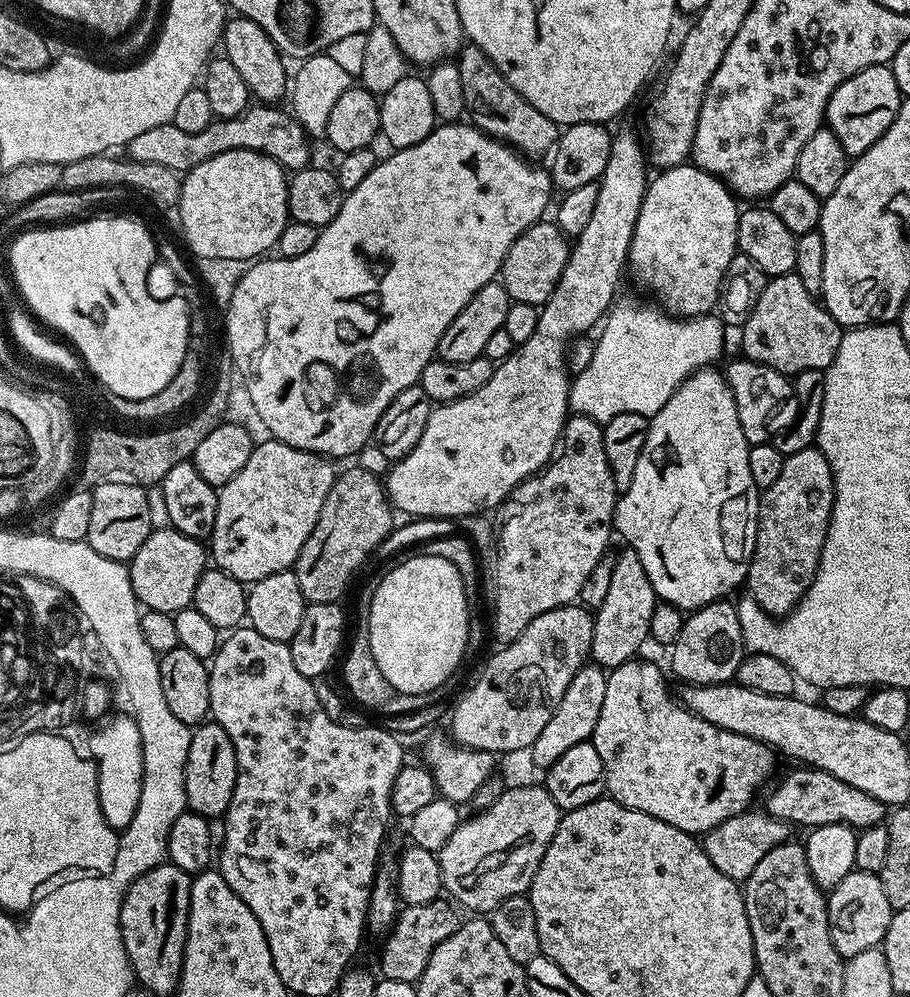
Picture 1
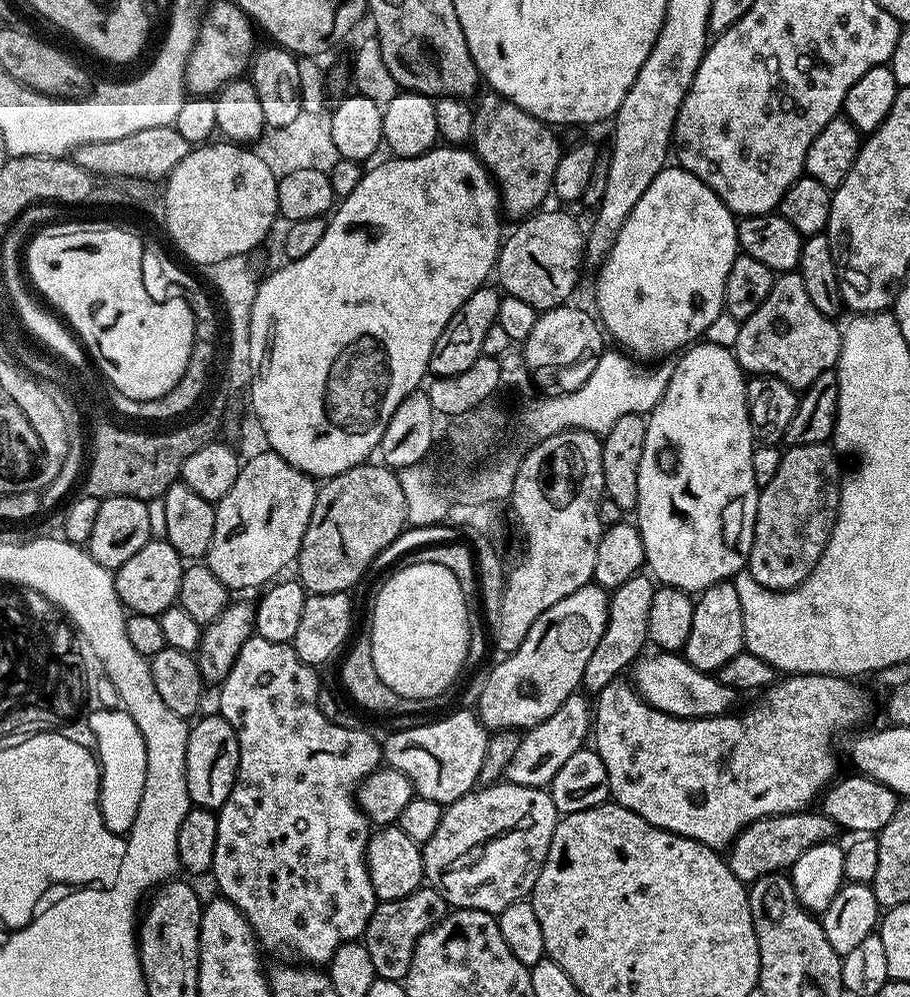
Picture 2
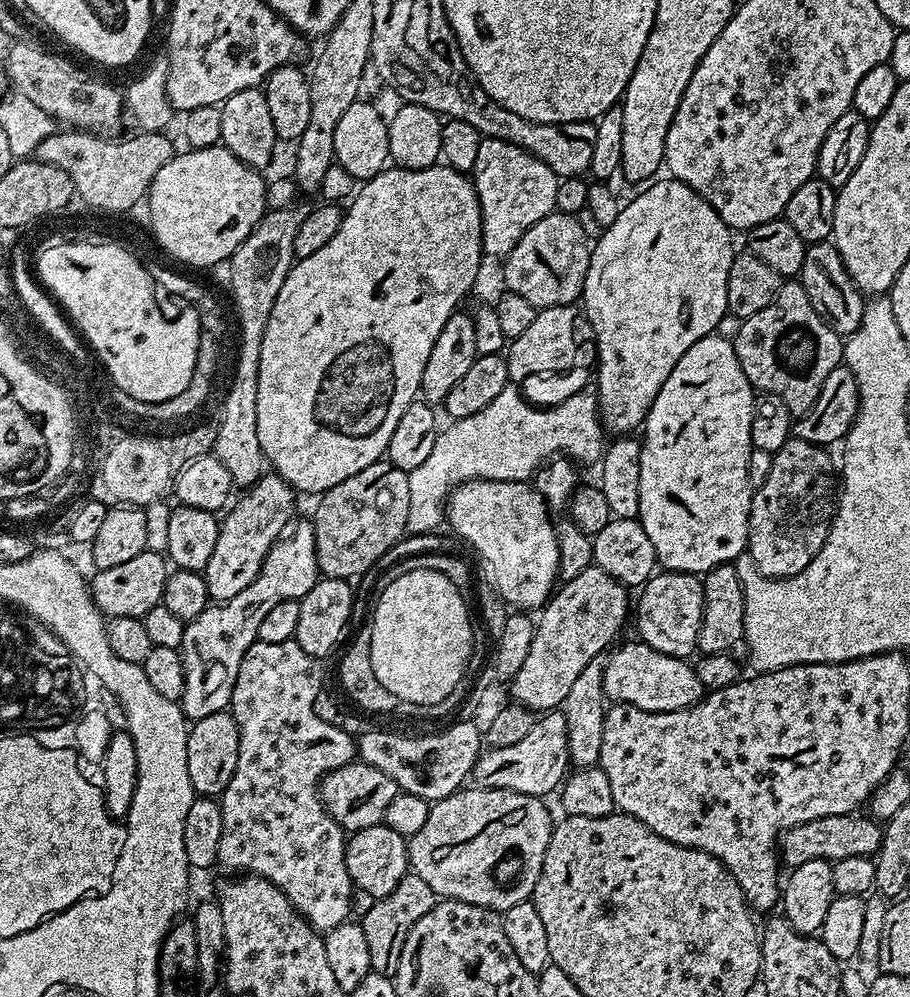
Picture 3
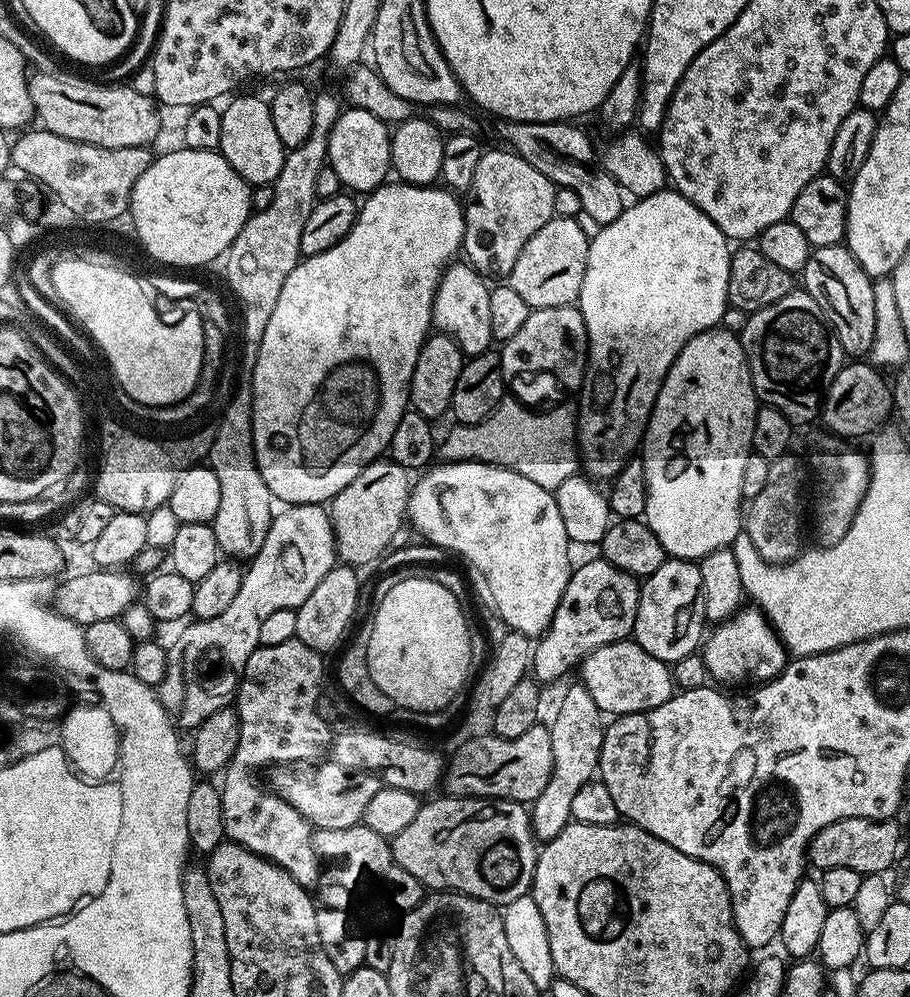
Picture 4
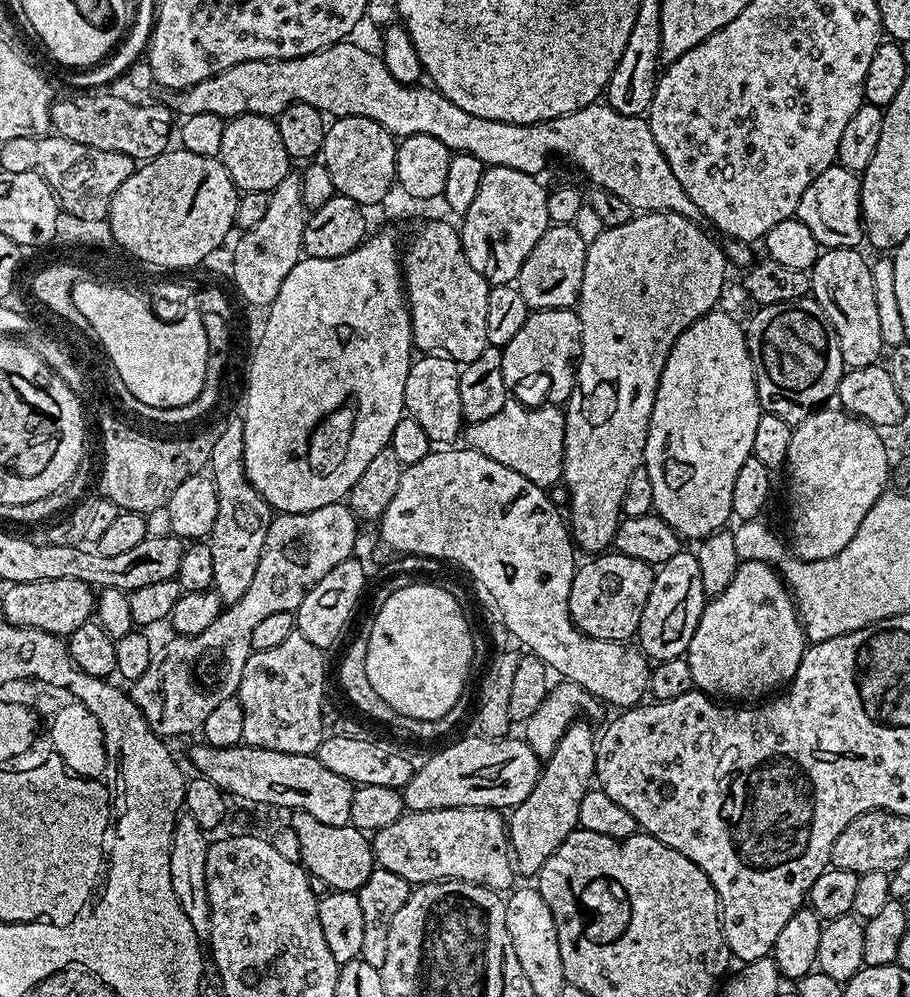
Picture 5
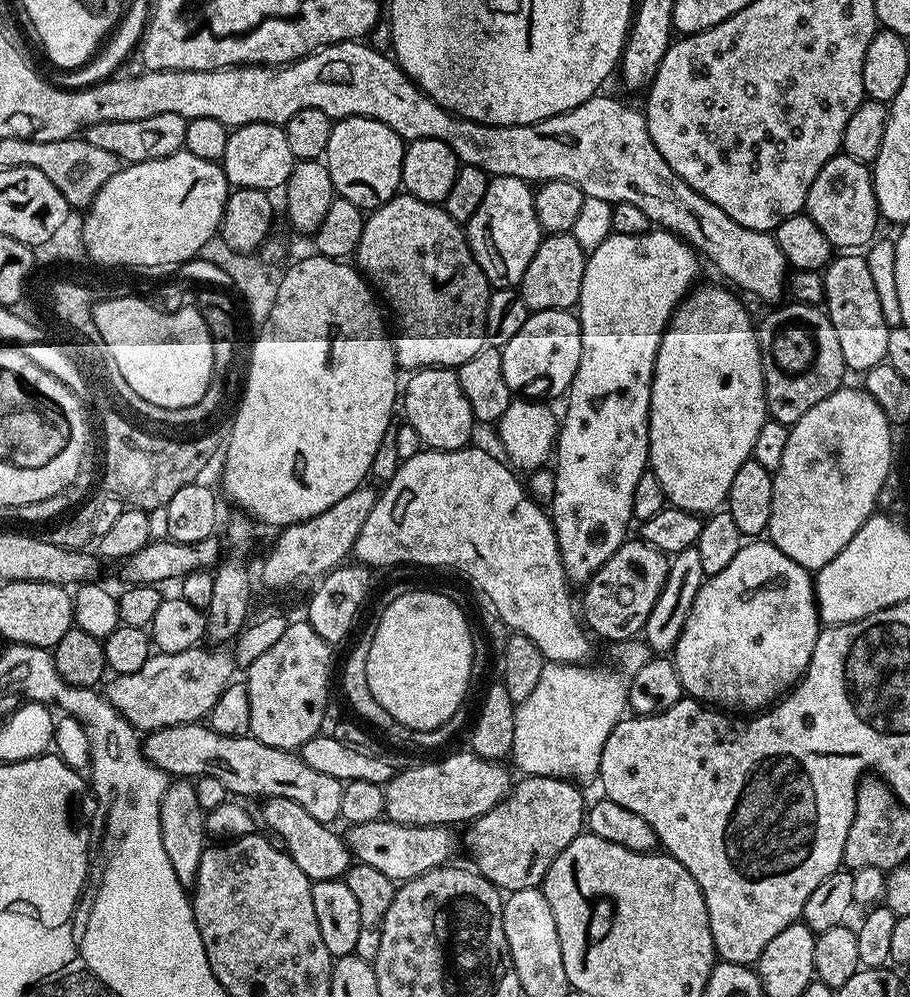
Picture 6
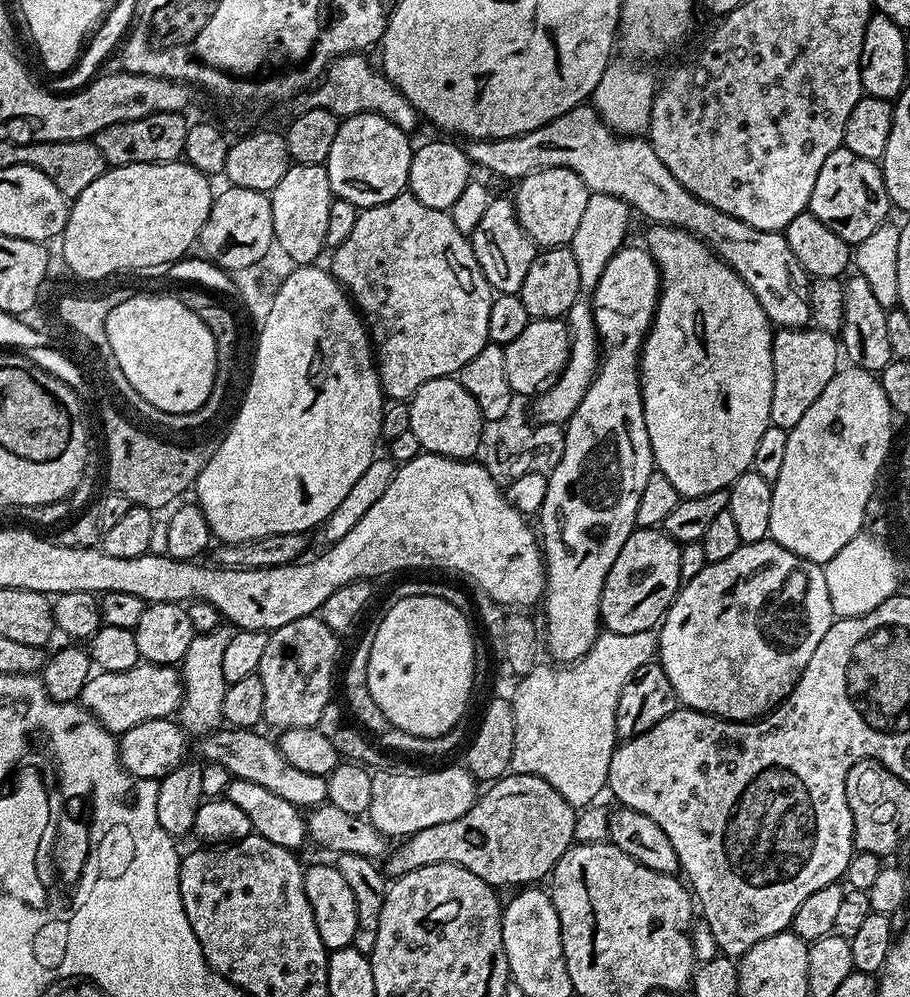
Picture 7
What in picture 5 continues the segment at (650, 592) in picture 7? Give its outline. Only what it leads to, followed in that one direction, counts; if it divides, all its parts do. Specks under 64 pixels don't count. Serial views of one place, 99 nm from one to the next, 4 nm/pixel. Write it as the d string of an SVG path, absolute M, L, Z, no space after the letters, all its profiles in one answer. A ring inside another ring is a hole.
M615 550L605 551L597 555L589 564L581 563L576 569L570 586L570 618L576 623L576 629L585 632L596 640L631 641L639 633L642 610L646 606L646 598L650 594L653 565L638 562L638 558L630 558Z

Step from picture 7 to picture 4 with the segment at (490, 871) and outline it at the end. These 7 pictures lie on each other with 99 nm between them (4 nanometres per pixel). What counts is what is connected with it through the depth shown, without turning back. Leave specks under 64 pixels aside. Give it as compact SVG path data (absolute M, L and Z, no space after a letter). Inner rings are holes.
M573 682L565 690L564 697L556 708L556 717L550 723L554 746L550 782L546 782L546 790L542 790L542 794L538 794L538 798L530 804L532 832L537 841L553 840L558 834L562 834L566 825L573 823L570 805L574 803L578 790L582 790L582 786L586 786L597 775L605 727L605 717L598 702L594 702L594 697L590 695L590 690L584 684Z

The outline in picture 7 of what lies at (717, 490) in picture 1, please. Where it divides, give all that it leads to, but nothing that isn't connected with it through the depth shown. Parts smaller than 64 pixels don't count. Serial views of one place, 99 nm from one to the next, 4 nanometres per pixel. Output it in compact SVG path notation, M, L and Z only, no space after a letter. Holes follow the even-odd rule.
M652 224L649 229L646 247L649 254L654 258L657 270L660 271L660 297L656 303L656 312L652 316L652 325L649 326L648 332L644 336L644 344L640 347L640 393L642 394L642 410L644 411L644 421L646 422L646 434L650 434L650 446L652 447L652 458L655 467L662 474L666 474L666 478L670 478L670 482L674 482L674 490L678 490L681 497L701 496L702 494L710 494L714 490L727 488L728 485L734 482L734 478L738 478L738 474L751 469L754 450L758 446L759 440L762 439L762 434L766 434L766 430L772 424L772 419L770 418L770 398L774 394L774 362L772 361L774 325L769 320L766 310L762 310L762 302L758 302L758 298L754 298L754 290L750 290L750 286L746 286L746 282L742 278L738 278L738 274L732 271L732 267L725 260L719 260L697 236L691 236L685 228L671 228L669 224Z

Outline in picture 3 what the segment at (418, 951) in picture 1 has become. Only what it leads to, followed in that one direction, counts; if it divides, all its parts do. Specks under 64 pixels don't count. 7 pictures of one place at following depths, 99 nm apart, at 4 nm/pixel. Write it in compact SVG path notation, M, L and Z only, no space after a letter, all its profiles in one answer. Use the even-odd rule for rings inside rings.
M409 871L390 894L386 894L380 900L372 900L369 903L368 913L362 917L366 943L370 949L370 966L373 972L392 978L398 970L399 955L402 954L403 943L411 928L438 903L438 897L430 886L426 886L423 878Z

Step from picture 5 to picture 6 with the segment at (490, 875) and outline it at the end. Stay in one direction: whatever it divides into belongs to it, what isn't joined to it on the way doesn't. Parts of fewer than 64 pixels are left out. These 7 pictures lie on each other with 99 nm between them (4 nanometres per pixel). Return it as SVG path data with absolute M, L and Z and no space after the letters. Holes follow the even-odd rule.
M387 818L374 822L362 822L347 829L348 850L359 863L374 866L374 870L386 874L386 878L403 882L413 880L435 868L445 867L458 848L458 836L451 827L443 824L434 826L406 826Z

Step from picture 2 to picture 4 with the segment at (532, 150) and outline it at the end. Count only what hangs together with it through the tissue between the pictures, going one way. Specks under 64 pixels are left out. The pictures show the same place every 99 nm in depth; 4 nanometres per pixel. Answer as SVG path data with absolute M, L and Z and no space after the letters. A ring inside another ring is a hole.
M499 147L489 152L488 149L481 151L478 166L474 169L474 182L467 190L464 204L462 252L467 263L485 278L507 278L526 242L530 242L530 238L534 238L534 234L556 215L556 185L546 178L546 174L534 170L526 158L507 147Z

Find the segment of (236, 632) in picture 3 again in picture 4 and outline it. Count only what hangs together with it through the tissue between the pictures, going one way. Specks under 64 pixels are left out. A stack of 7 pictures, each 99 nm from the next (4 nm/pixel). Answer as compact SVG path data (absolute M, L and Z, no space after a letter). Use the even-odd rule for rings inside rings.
M289 504L281 509L272 517L262 550L243 569L234 602L218 618L185 623L168 648L166 674L158 685L158 695L165 711L181 729L195 730L214 710L233 703L246 662L261 645L258 630L262 618L274 614L274 610L300 608L314 586L337 563L336 539L325 505Z

